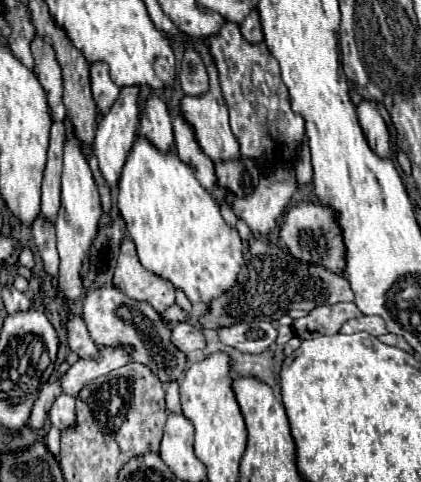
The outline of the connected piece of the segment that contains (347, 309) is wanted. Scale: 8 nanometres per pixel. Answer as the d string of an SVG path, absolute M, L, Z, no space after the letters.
M335 303L335 305L319 305L311 309L305 317L293 321L295 337L309 339L315 333L333 335L339 333L341 325L353 317L361 317L363 313L355 303Z

